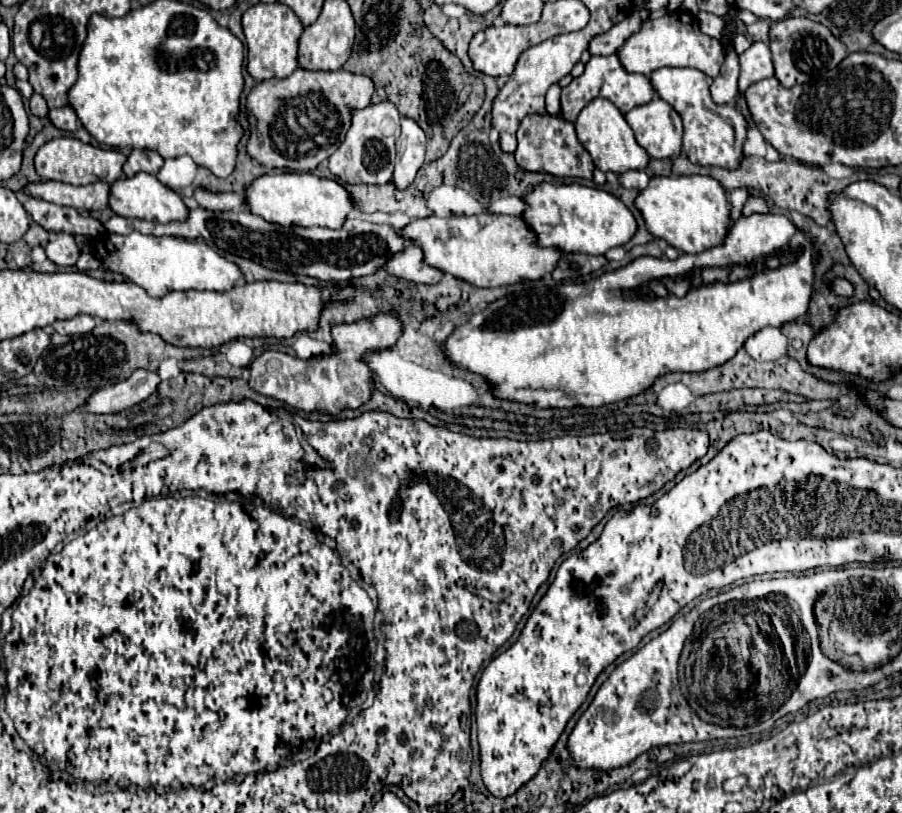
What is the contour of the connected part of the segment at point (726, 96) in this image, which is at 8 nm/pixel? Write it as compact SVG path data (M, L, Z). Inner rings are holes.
M731 50L725 56L725 64L721 66L721 74L711 84L711 98L715 104L729 104L737 96L737 78L739 78L739 60Z

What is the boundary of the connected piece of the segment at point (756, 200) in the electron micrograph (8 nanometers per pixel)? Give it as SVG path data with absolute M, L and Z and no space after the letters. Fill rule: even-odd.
M749 196L745 206L743 206L743 216L749 216L753 212L769 212L765 200L761 196Z

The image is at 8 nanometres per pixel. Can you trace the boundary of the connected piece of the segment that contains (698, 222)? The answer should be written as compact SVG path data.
M655 176L649 182L649 186L637 196L635 206L641 210L649 232L655 238L665 238L669 244L673 244L681 252L697 254L697 252L709 250L713 246L723 246L725 238L733 226L731 202L727 198L727 192L711 176Z

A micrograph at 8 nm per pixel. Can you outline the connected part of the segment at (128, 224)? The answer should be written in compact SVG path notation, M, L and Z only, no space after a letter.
M111 216L103 226L109 234L129 234L135 230L135 220L131 218L123 218L123 216Z

